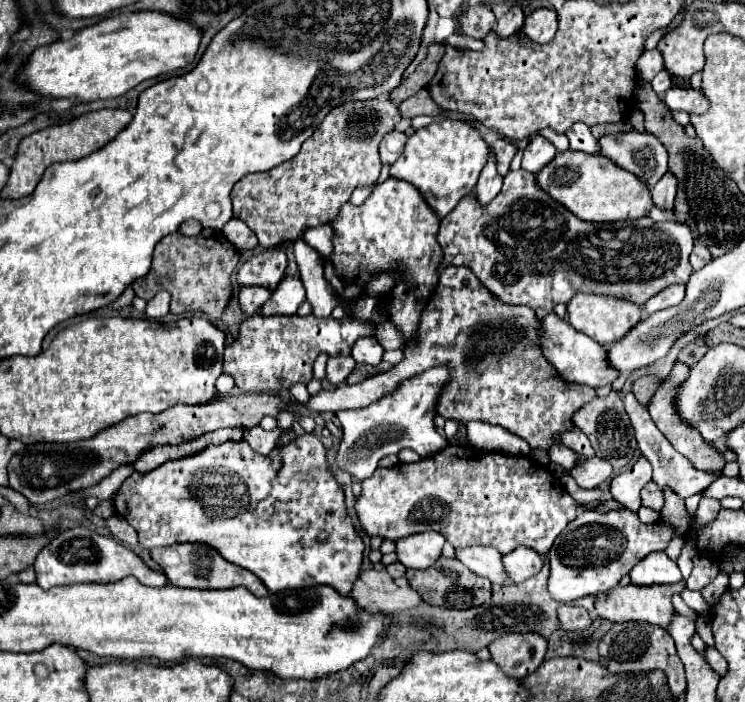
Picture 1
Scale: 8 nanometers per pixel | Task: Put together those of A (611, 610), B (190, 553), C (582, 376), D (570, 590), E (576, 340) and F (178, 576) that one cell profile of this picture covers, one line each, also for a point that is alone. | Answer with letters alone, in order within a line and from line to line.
A
B F
C E
D

